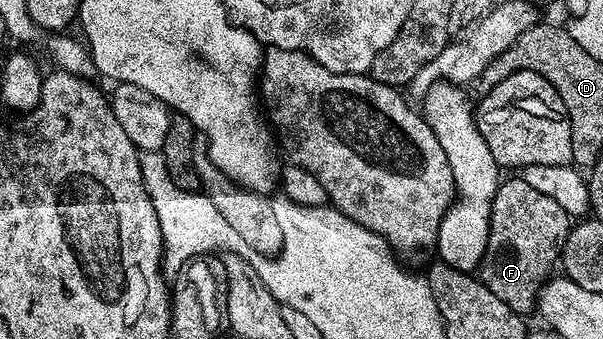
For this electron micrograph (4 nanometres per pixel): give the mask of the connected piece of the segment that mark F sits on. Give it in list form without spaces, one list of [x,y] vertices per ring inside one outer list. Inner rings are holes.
[[[521,178],[504,179],[497,194],[491,200],[491,221],[489,238],[485,246],[483,261],[478,266],[477,275],[483,285],[505,306],[514,312],[527,314],[536,307],[539,289],[547,283],[552,275],[551,267],[556,267],[560,259],[563,243],[569,235],[569,217],[553,198],[541,194]]]

